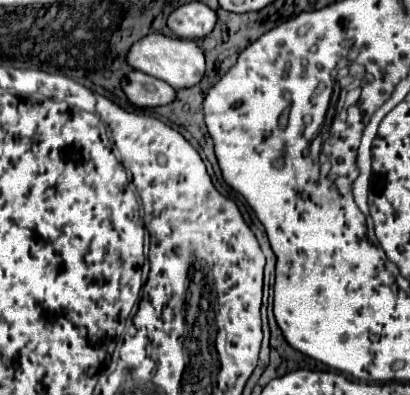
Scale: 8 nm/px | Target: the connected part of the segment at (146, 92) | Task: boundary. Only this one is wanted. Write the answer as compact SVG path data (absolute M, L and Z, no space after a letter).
M134 70L130 74L126 74L122 88L124 88L126 98L140 108L164 106L164 104L170 104L176 96L176 90L172 86L168 86L162 80L156 80L148 74L134 72Z

